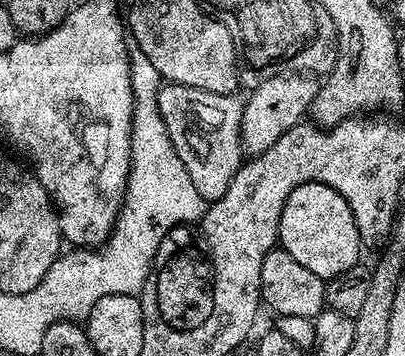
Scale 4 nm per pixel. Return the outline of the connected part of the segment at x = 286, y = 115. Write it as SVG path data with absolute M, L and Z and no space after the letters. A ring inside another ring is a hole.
M282 73L276 77L264 77L254 86L251 98L246 98L241 119L241 139L244 154L260 157L285 131L300 124L308 116L320 82L314 76L302 73Z

